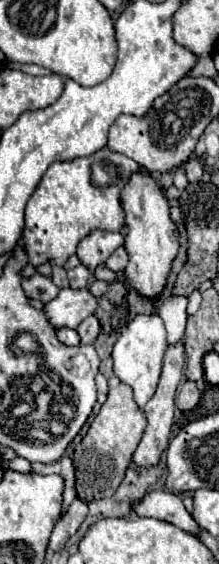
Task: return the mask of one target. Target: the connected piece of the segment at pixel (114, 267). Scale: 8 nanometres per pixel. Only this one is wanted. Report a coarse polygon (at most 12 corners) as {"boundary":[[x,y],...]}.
{"boundary":[[124,248],[114,250],[104,262],[112,272],[124,270],[128,254]]}

